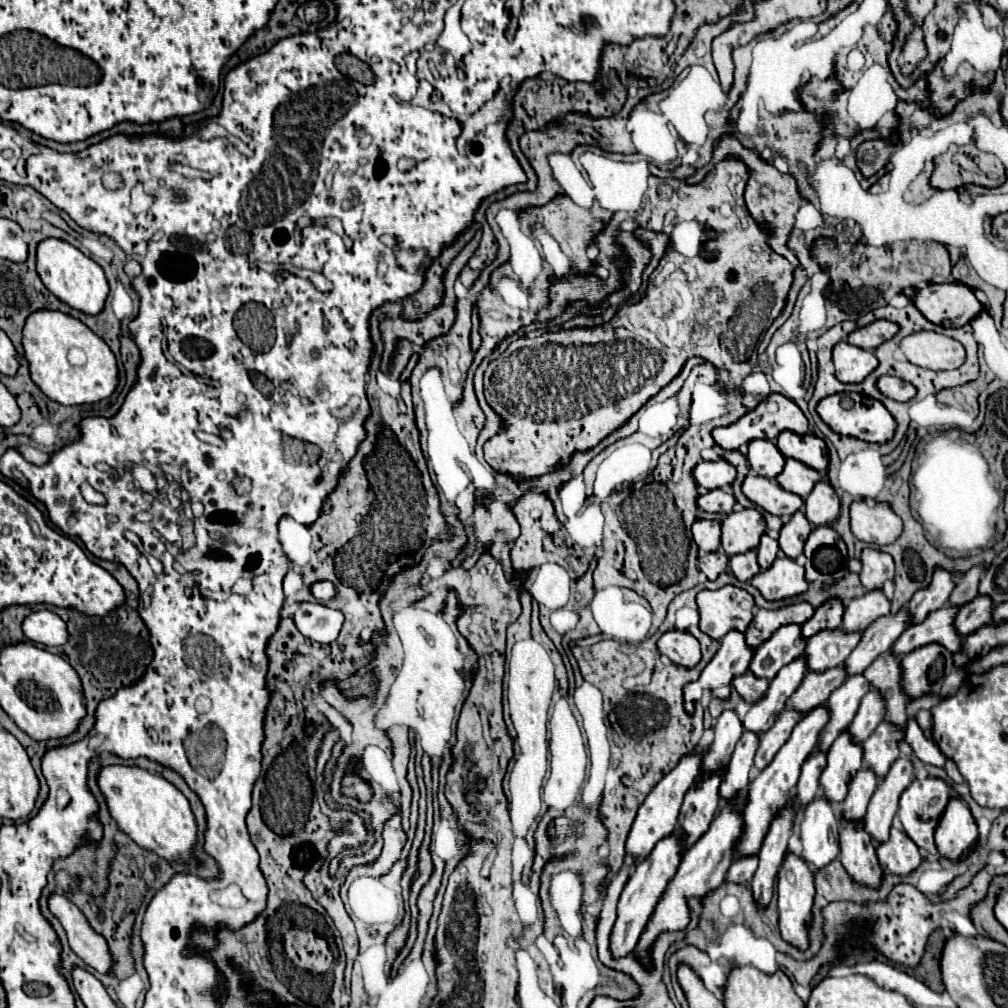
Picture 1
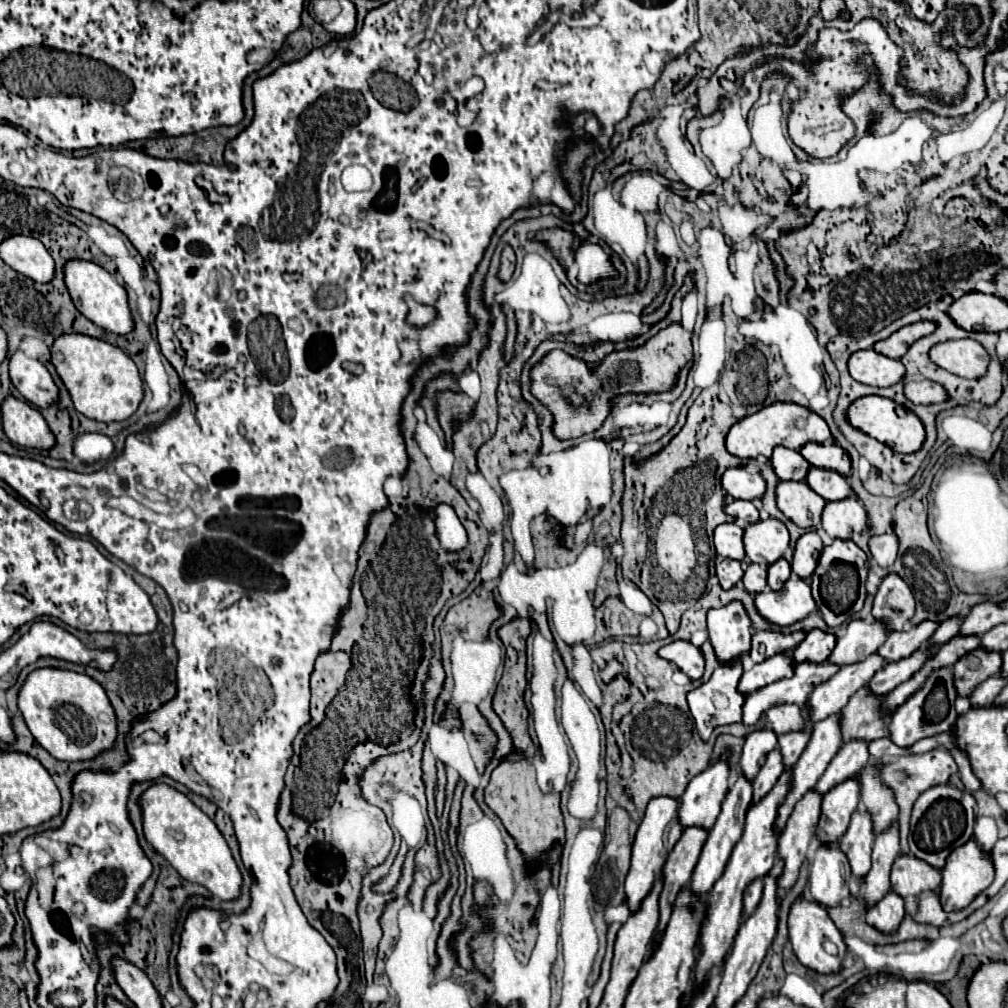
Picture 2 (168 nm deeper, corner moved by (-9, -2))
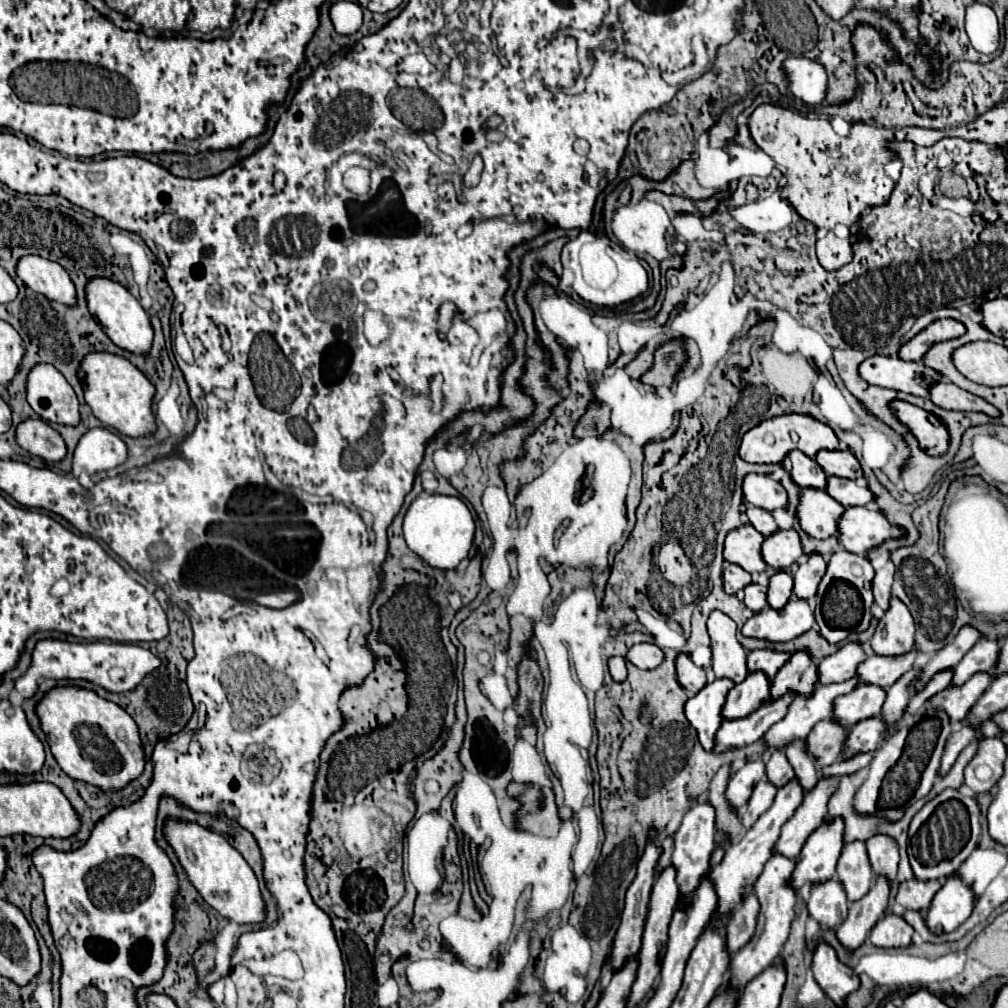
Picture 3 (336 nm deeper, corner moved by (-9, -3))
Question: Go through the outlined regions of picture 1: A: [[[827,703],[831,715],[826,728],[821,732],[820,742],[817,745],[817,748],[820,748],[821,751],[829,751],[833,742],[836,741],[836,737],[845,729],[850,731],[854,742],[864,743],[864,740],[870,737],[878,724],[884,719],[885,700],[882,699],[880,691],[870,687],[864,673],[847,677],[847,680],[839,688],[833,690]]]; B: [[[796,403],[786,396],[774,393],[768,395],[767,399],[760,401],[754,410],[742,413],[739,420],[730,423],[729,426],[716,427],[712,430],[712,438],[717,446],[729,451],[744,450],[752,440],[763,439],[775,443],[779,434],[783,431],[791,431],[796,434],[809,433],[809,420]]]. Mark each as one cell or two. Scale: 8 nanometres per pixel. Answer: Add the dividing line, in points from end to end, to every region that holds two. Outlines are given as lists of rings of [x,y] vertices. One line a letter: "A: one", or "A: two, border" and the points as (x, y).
A: two, border (871, 688), (861, 698), (847, 728)
B: one

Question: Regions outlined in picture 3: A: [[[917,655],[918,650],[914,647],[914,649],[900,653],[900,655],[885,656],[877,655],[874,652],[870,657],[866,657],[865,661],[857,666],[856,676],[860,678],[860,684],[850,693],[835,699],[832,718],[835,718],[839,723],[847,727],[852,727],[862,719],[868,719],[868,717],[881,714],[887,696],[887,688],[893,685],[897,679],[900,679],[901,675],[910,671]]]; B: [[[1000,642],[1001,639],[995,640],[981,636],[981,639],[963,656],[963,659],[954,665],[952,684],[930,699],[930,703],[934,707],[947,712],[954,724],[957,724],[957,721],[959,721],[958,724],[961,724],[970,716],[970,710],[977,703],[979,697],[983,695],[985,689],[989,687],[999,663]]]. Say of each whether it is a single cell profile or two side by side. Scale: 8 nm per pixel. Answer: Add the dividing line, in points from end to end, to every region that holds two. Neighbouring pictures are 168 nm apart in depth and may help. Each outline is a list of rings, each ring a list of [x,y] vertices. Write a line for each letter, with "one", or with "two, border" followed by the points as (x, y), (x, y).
A: two, border (860, 683), (873, 682), (885, 690)
B: two, border (992, 674), (985, 671), (975, 672), (962, 683), (951, 684)

